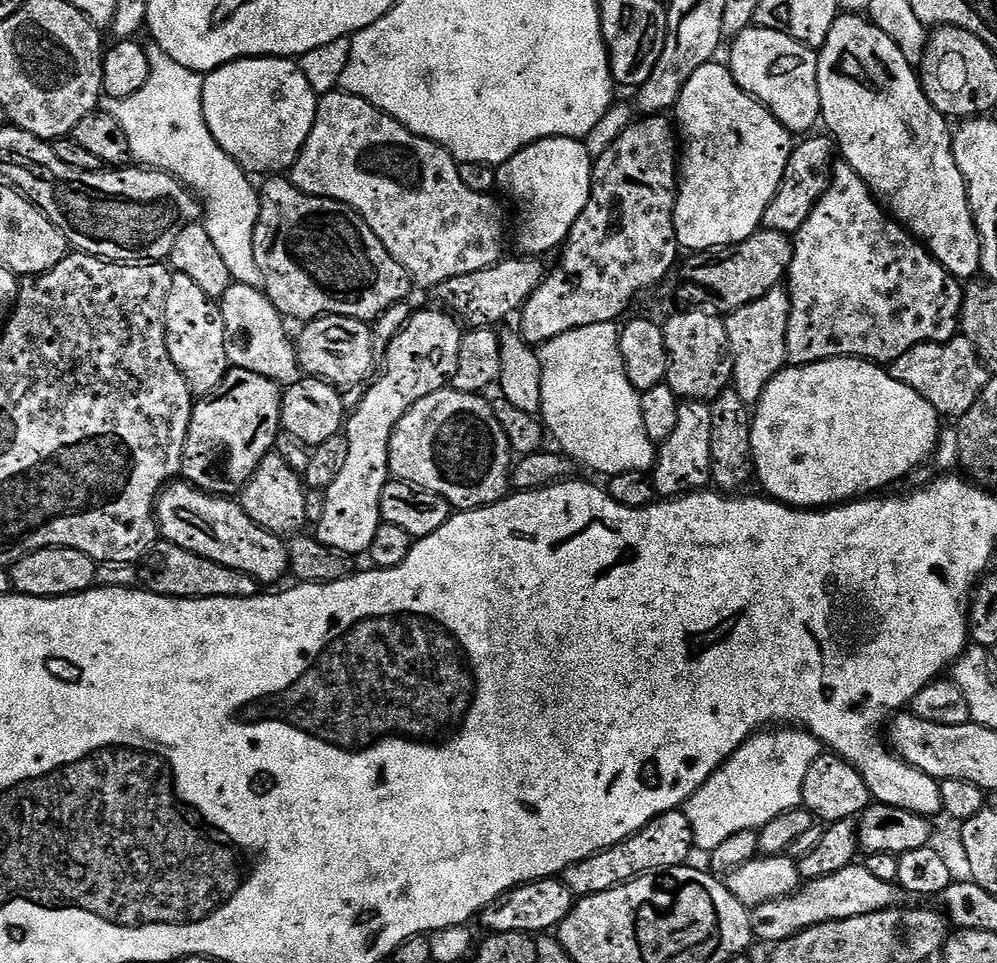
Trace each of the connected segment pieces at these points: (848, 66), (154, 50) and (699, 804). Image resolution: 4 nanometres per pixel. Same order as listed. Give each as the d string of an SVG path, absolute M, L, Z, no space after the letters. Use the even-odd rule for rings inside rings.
M863 15L837 16L830 38L826 38L824 47L818 52L818 90L823 127L829 128L827 131L834 137L839 155L840 152L844 155L841 156L843 163L851 166L868 183L872 195L891 213L896 223L903 224L923 242L929 254L951 276L961 282L979 277L980 239L970 214L962 170L958 170L958 162L954 162L953 129L948 129L949 121L934 110L926 98L917 69L906 60L898 46Z
M154 42L147 45L148 61L152 69L146 86L130 98L115 100L104 96L103 111L118 118L118 126L126 130L132 160L157 172L167 172L179 180L202 201L202 223L210 234L210 242L218 250L226 270L230 270L237 284L263 289L262 270L254 259L254 230L260 217L260 193L252 185L249 173L241 168L214 142L214 134L206 126L202 94L204 76L174 62L166 50Z
M796 726L761 730L750 737L683 805L682 811L690 818L695 847L711 854L733 834L757 831L766 822L774 822L778 814L801 807L806 770L810 770L810 762L821 752L820 741Z

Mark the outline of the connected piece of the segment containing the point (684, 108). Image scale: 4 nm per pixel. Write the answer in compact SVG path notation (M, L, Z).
M719 62L703 64L690 74L690 82L682 86L682 94L676 103L674 120L682 141L682 155L678 160L678 187L672 221L681 249L706 252L709 248L737 244L761 231L766 206L770 206L782 182L782 174L786 174L786 162L794 147L793 133L783 128L760 101L740 89L732 77L731 67L724 65L723 68Z

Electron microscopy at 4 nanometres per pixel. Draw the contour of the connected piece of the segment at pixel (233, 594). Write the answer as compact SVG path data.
M165 539L145 551L143 560L139 561L139 568L139 583L147 591L159 596L173 596L179 600L250 598L261 595L262 592L261 584L250 574L242 574L242 570L230 570L230 566L222 566L218 562L210 562L210 558L190 554L190 550L182 550L182 546L174 546Z

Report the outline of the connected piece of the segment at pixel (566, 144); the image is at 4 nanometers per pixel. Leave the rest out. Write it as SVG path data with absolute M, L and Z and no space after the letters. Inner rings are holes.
M551 136L545 140L539 140L528 144L518 154L511 156L498 168L498 184L501 189L512 195L516 203L516 212L520 215L520 228L524 231L524 237L520 240L520 248L525 257L540 258L543 252L555 253L567 240L574 222L586 210L586 202L592 193L592 165L594 158L588 152L583 139L574 136Z

